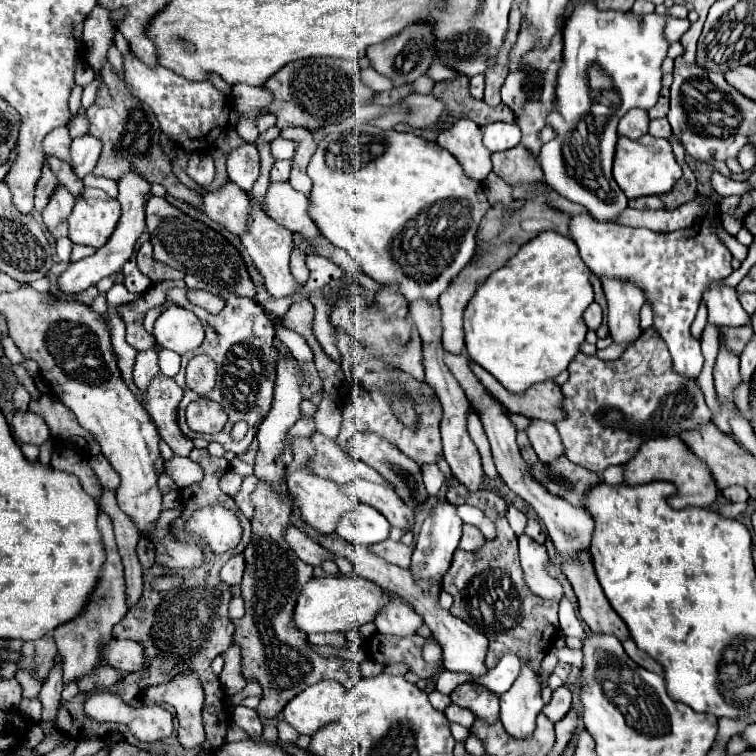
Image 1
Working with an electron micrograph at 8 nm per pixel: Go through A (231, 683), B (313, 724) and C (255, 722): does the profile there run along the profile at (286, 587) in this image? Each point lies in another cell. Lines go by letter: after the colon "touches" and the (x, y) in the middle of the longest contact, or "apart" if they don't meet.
A: touches (240, 662)
B: touches (307, 687)
C: touches (259, 715)

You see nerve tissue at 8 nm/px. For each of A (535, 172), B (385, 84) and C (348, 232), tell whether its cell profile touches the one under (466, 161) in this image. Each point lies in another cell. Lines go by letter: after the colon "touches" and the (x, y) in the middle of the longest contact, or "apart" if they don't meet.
A: touches (491, 162)
B: apart
C: touches (459, 163)

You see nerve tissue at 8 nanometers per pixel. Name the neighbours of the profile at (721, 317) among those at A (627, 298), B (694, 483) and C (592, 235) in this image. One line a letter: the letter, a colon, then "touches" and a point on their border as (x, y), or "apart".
A: apart
B: apart
C: touches (708, 286)

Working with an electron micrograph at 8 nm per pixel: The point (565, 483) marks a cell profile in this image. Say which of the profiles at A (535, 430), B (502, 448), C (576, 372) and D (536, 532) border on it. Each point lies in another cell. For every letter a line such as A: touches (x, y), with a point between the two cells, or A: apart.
A: touches (550, 462)
B: touches (545, 487)
C: touches (582, 466)
D: apart

